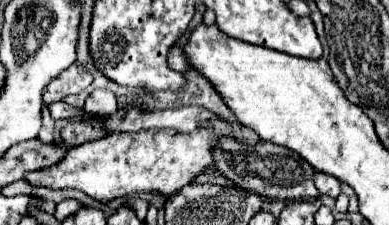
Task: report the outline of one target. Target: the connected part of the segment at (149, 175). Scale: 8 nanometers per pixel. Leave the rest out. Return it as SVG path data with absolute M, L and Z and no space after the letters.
M222 120L204 124L194 134L176 134L176 132L150 132L142 130L136 134L110 134L92 142L84 142L80 146L70 148L66 156L50 168L42 168L38 172L30 172L24 178L32 186L46 188L76 188L84 194L92 196L98 202L108 202L118 196L134 194L138 190L152 190L162 196L176 194L182 186L190 184L196 174L200 174L206 166L212 166L212 146L216 146L218 138L232 136L240 142L258 142L260 138L246 126L226 124Z

